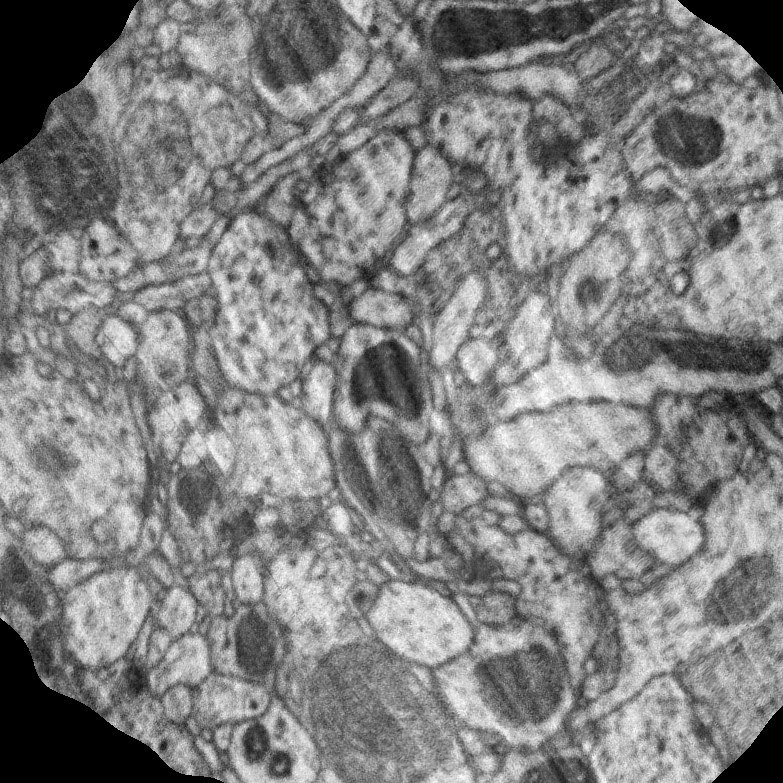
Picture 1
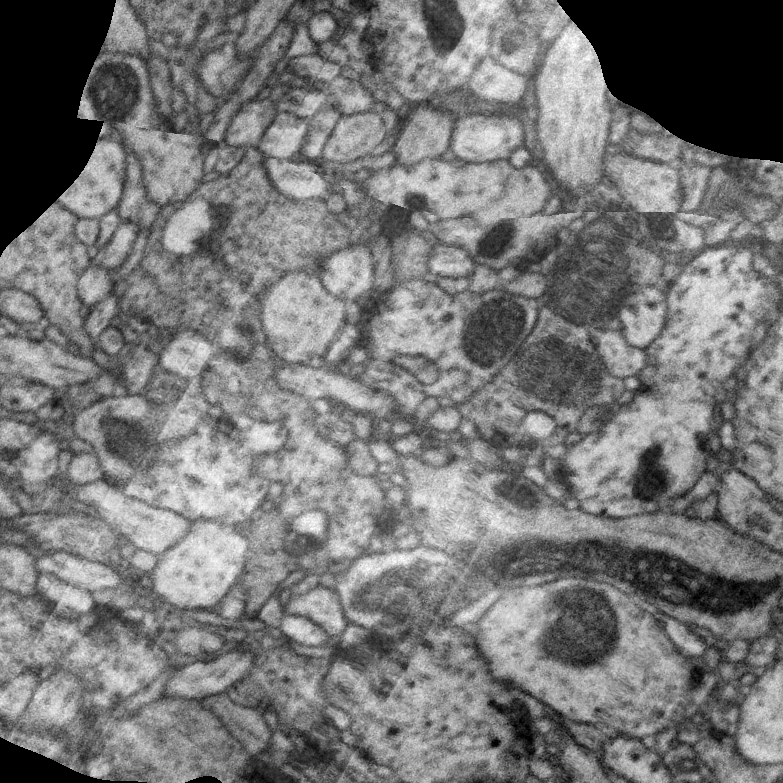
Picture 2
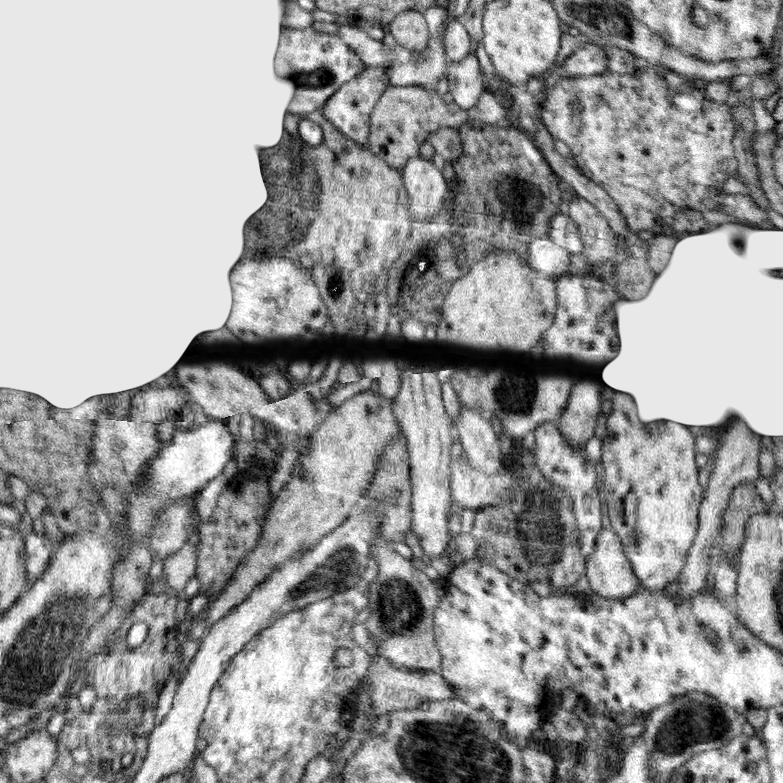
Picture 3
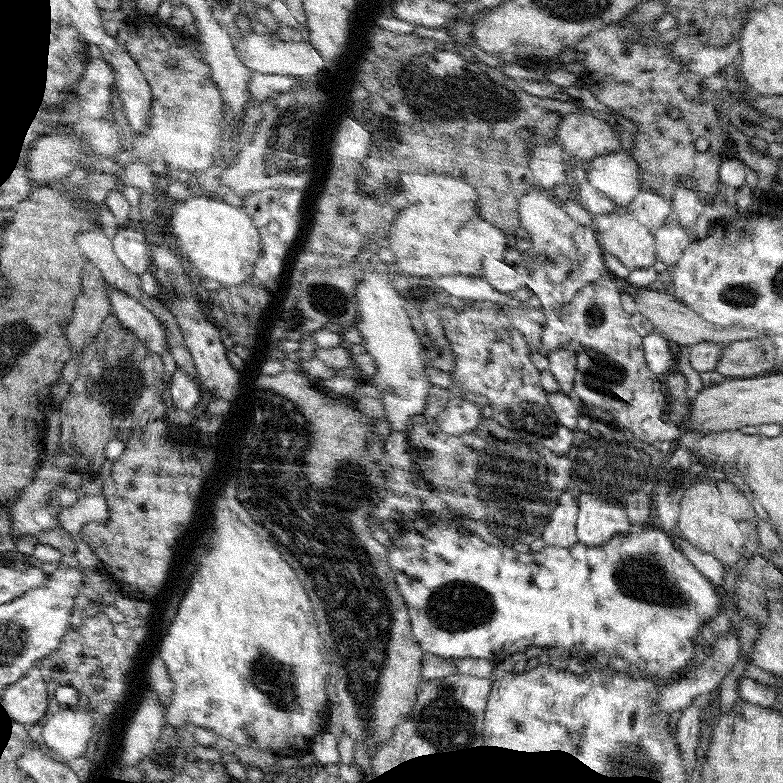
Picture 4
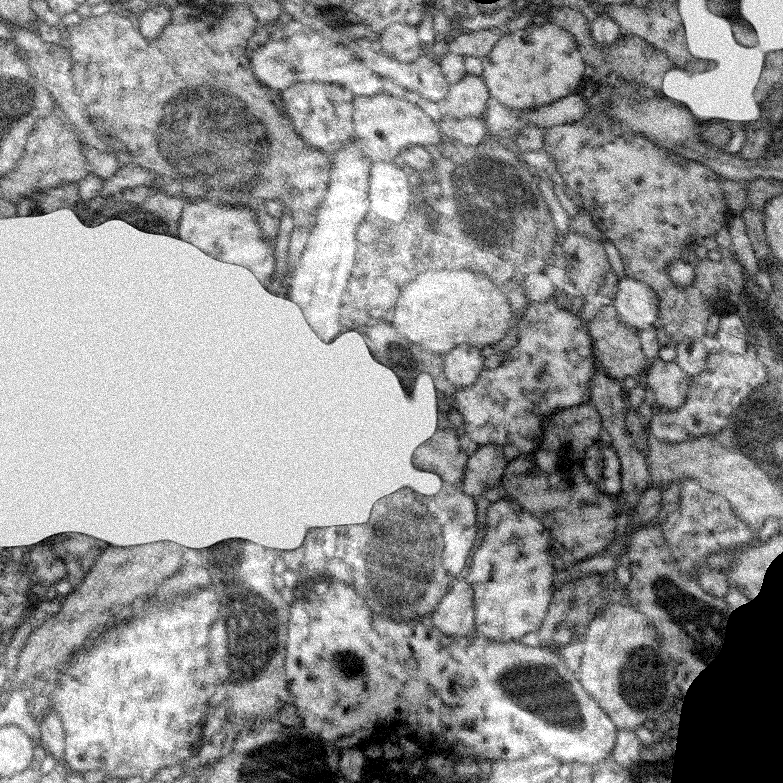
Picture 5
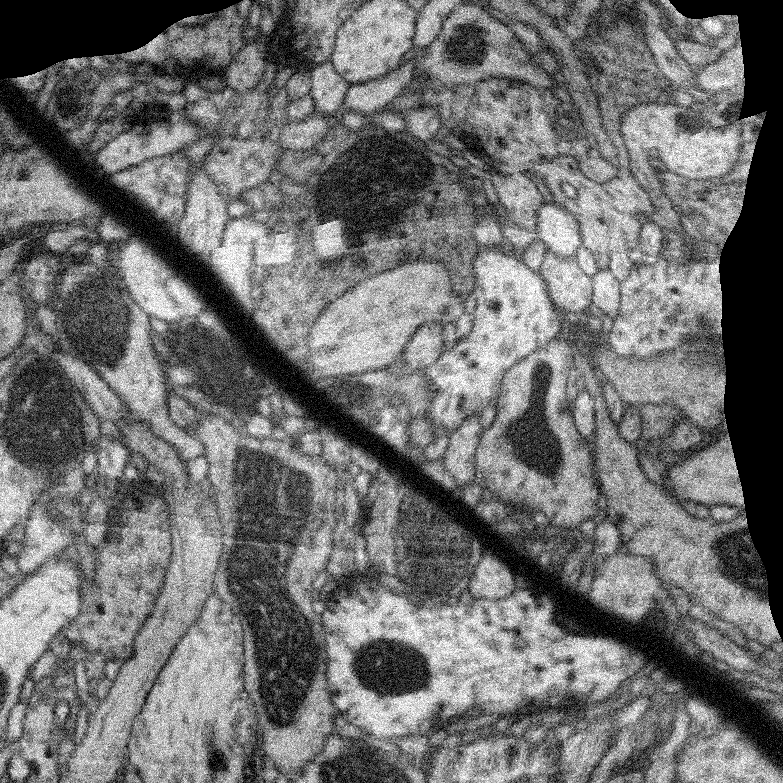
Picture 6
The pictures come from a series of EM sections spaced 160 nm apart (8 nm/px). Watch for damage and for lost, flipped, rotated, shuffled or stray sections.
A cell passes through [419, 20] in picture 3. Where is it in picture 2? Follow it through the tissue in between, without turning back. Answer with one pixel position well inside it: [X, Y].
[17, 305]

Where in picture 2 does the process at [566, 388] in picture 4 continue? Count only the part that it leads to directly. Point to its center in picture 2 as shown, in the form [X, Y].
[447, 260]

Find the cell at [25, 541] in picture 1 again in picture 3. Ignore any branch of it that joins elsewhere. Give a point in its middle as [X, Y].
[592, 60]

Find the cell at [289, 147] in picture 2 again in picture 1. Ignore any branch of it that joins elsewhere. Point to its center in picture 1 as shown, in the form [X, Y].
[117, 338]

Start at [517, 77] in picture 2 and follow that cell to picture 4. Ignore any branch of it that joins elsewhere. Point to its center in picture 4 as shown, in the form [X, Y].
[705, 356]

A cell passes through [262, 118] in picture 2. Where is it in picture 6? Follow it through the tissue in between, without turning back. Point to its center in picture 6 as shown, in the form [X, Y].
[520, 196]

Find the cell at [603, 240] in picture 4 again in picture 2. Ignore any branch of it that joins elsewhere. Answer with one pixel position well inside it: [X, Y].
[353, 137]

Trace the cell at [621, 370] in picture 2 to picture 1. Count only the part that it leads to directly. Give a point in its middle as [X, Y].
[432, 179]

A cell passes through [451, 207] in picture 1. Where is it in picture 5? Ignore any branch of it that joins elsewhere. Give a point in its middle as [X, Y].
[456, 511]

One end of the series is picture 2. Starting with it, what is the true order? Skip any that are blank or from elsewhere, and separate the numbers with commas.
2, 4, 6, 5, 3, 1

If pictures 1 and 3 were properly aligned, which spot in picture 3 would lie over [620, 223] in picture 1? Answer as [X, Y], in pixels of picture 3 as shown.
[426, 661]

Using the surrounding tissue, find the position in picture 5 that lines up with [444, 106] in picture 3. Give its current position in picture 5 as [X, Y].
[432, 126]

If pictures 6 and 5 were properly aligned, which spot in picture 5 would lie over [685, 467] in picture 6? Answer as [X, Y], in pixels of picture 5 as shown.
[707, 550]

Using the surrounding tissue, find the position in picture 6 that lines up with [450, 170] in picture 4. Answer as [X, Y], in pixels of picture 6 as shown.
[405, 253]

